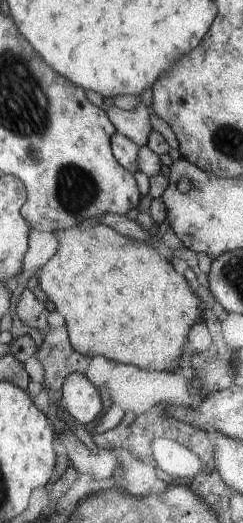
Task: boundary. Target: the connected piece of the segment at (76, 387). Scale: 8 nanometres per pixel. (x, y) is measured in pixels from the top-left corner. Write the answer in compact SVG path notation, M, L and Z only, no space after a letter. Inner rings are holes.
M72 373L66 377L62 395L62 404L82 426L95 420L102 411L98 389L82 373Z

